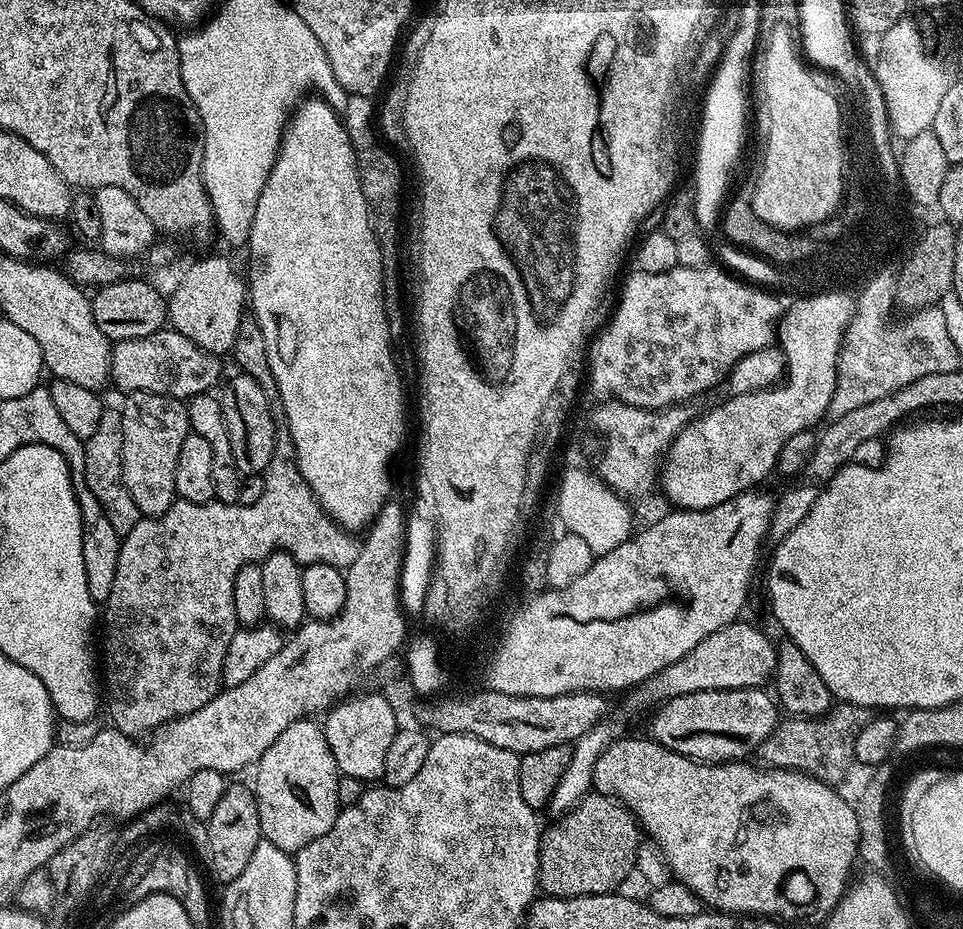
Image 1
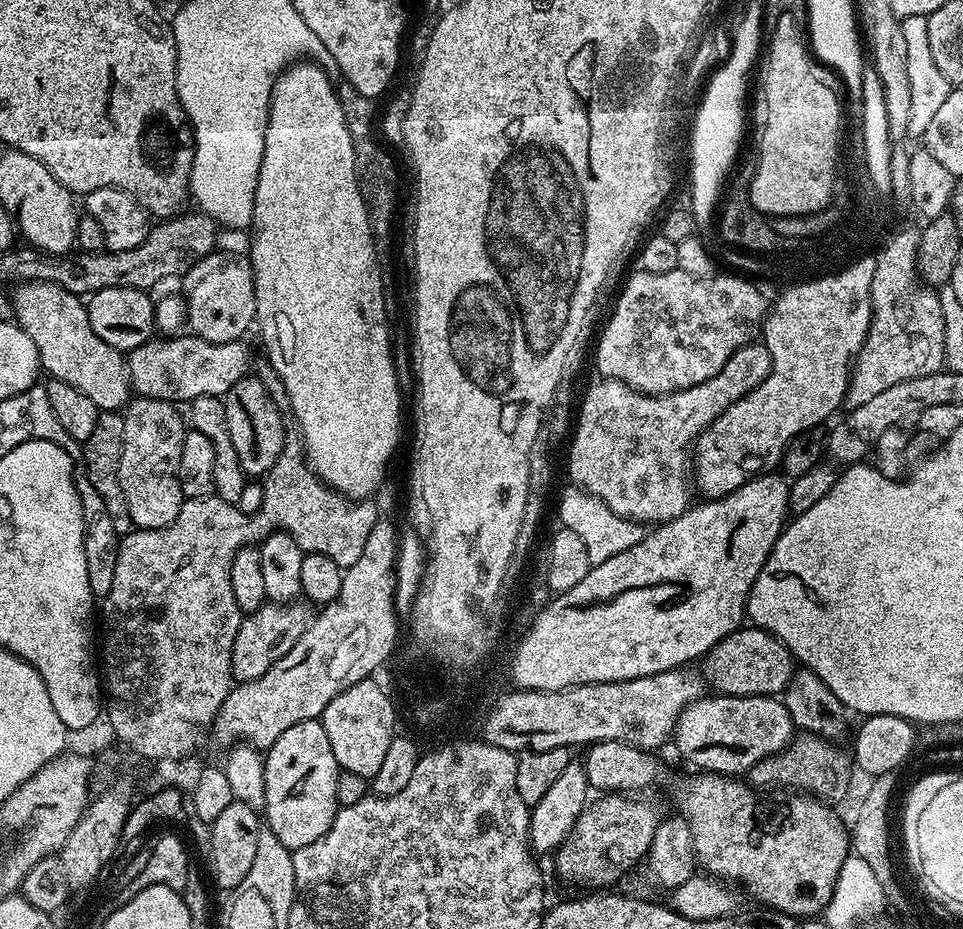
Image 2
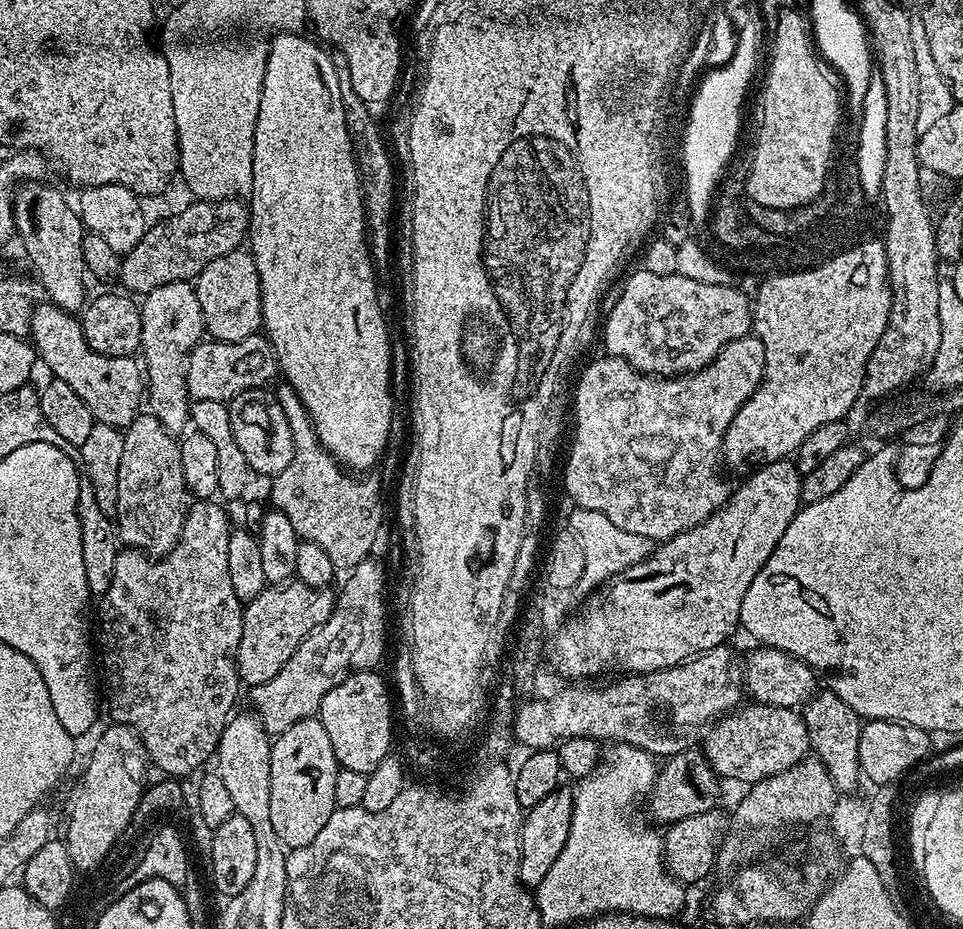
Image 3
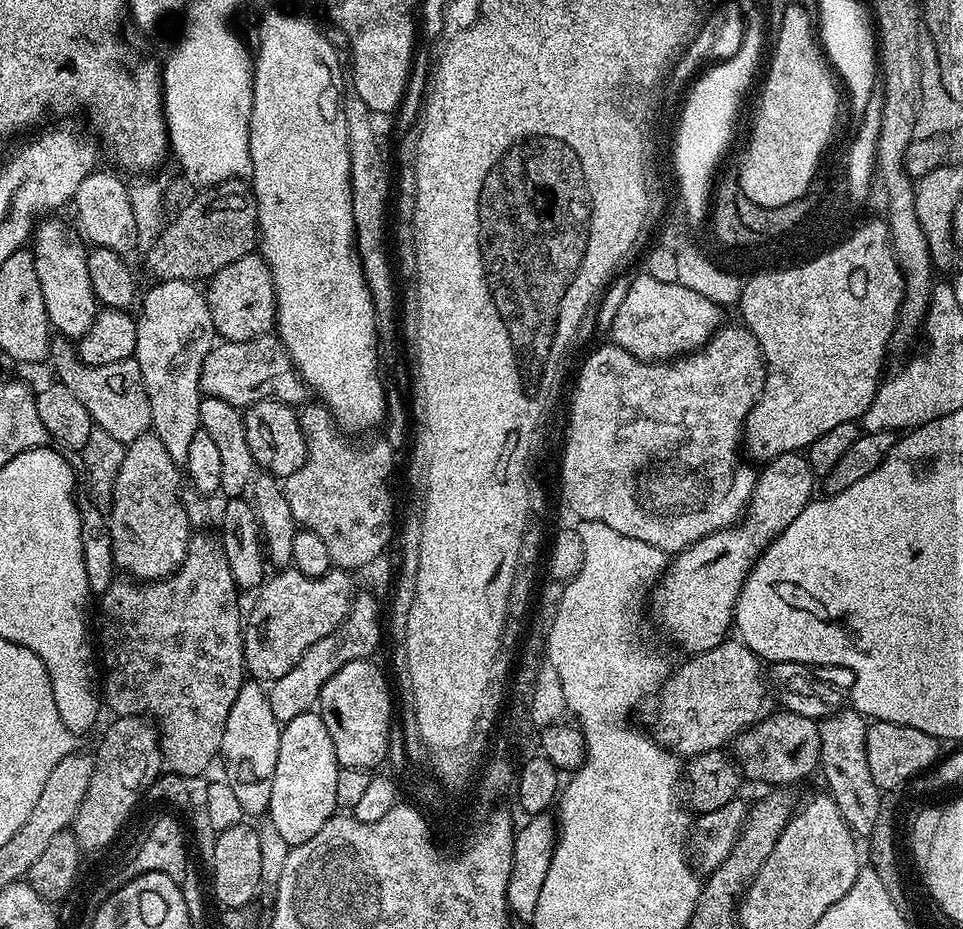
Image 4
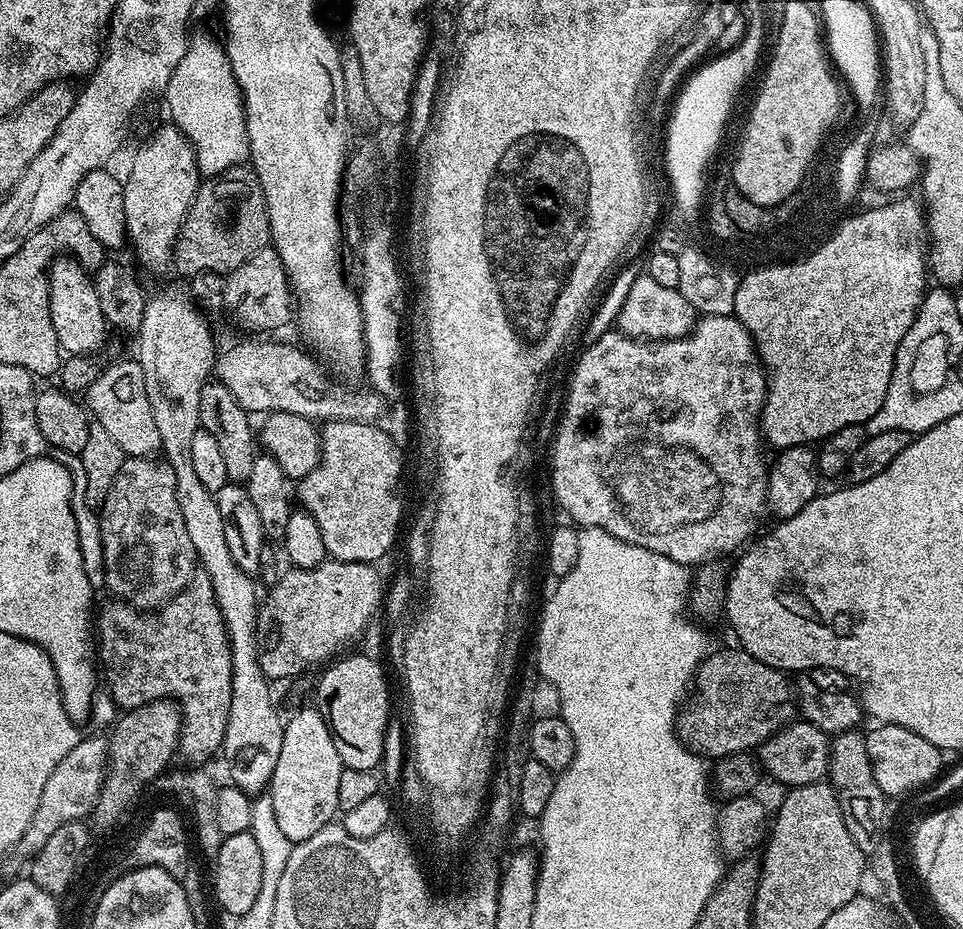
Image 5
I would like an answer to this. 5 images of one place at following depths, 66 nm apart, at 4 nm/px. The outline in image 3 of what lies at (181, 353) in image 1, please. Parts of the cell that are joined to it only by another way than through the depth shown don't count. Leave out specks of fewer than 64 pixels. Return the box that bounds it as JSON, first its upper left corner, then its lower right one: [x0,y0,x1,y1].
[187,334,278,402]

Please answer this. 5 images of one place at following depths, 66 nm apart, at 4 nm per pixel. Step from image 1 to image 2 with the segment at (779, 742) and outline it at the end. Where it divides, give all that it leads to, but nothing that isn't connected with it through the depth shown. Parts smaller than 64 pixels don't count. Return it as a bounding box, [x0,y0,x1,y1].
[750,732,854,802]

